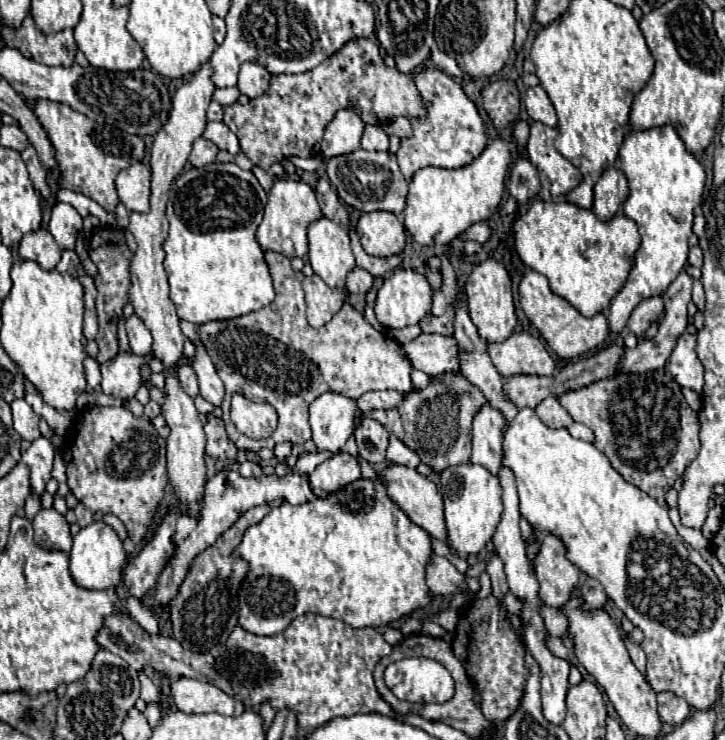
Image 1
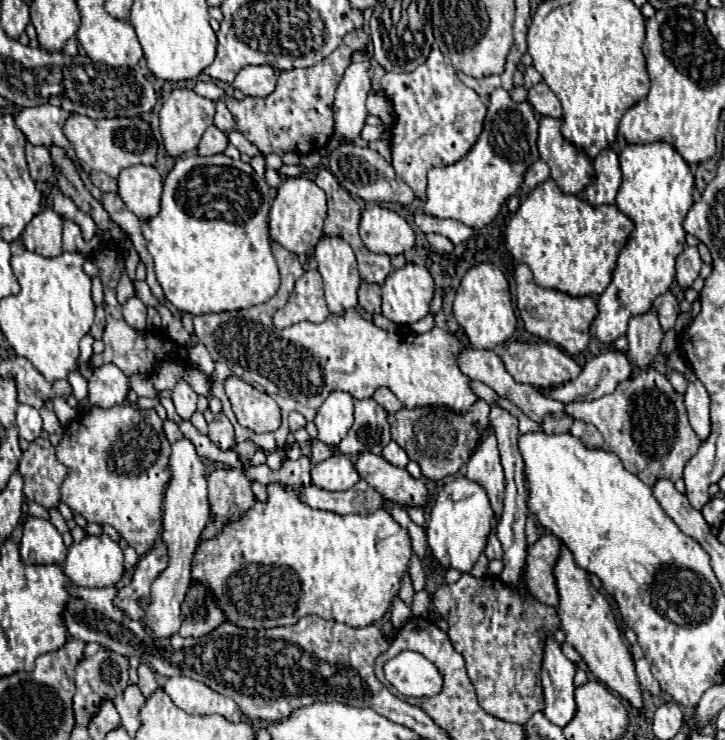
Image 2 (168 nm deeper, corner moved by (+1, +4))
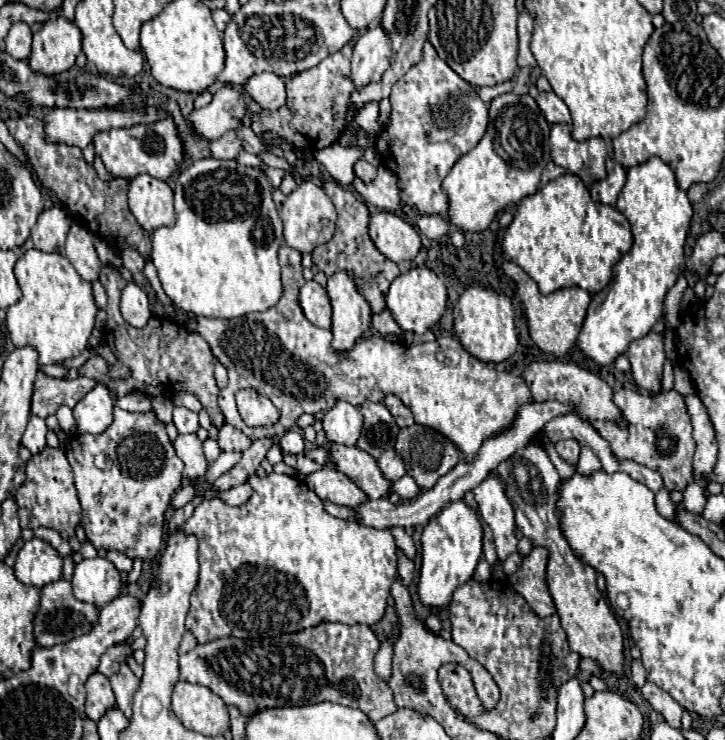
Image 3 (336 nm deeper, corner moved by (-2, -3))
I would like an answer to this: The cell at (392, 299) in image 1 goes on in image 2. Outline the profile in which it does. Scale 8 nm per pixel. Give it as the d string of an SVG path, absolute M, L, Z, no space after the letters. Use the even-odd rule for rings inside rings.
M413 262L393 270L381 286L383 316L397 324L413 324L429 314L435 282L425 266Z

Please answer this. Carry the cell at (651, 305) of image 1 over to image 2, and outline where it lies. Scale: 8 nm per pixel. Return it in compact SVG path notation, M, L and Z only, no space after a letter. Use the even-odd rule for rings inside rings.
M651 310L647 314L641 314L629 320L629 330L625 336L629 342L627 356L633 362L633 366L637 368L651 366L663 340L663 330L659 326L657 314Z

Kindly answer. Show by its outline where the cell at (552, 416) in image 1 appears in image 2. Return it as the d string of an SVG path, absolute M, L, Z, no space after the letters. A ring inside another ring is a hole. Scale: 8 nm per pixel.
M547 416L543 420L543 430L545 430L545 434L565 434L565 432L569 432L571 424L573 424L573 418L569 418L569 416L565 416L561 420Z

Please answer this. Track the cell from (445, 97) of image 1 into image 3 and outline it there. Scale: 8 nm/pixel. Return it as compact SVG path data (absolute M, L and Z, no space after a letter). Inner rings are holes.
M430 43L424 45L422 63L412 67L402 79L396 81L390 93L390 103L390 125L376 139L380 159L382 149L388 149L388 165L402 183L400 199L408 207L422 215L438 213L444 217L448 211L448 199L442 193L440 183L454 167L454 163L472 151L482 139L488 125L488 105L478 97L476 87L460 79L446 65L446 61L438 57ZM434 109L444 109L444 123L434 119Z

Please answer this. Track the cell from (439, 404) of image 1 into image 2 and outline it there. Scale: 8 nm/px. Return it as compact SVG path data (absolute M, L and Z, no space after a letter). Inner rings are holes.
M483 400L475 402L463 416L457 416L445 408L403 408L401 412L389 416L391 436L407 452L409 460L415 460L419 464L425 478L441 480L445 476L457 474L469 460L481 432L489 426L489 410L489 404Z

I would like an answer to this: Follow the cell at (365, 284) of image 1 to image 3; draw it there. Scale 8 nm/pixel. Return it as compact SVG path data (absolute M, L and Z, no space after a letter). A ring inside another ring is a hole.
M388 309L372 315L372 327L374 327L378 333L382 333L382 335L386 335L386 333L396 333L396 335L400 335L400 333L402 333L402 329L396 325L396 321L392 319L392 315L390 315Z

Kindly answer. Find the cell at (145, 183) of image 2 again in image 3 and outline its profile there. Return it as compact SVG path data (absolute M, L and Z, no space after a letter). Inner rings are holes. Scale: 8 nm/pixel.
M138 175L128 185L130 211L138 225L148 233L162 225L170 227L176 221L172 197L168 183L150 175Z

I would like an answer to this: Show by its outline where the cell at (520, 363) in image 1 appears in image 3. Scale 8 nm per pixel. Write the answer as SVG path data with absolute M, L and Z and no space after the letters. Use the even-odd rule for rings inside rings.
M534 361L528 363L524 367L524 383L530 387L532 391L532 399L534 401L562 401L562 403L574 403L576 411L582 419L590 421L590 419L616 419L622 421L618 407L612 403L612 389L608 387L608 383L604 383L598 375L568 363L568 361Z

